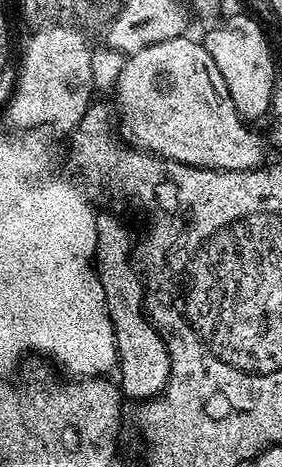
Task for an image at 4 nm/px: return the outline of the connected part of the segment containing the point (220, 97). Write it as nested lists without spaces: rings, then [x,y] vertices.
[[[191,35],[165,39],[165,43],[153,43],[153,47],[136,49],[128,57],[131,58],[124,63],[115,81],[114,101],[117,106],[117,129],[126,144],[145,153],[154,153],[156,157],[166,157],[168,161],[202,169],[245,171],[258,169],[264,164],[264,138],[262,141],[247,126],[250,124],[239,114],[237,107],[233,107],[229,87],[225,87],[225,79],[221,71],[217,71],[213,55],[205,51],[202,40],[195,38],[194,41]]]

